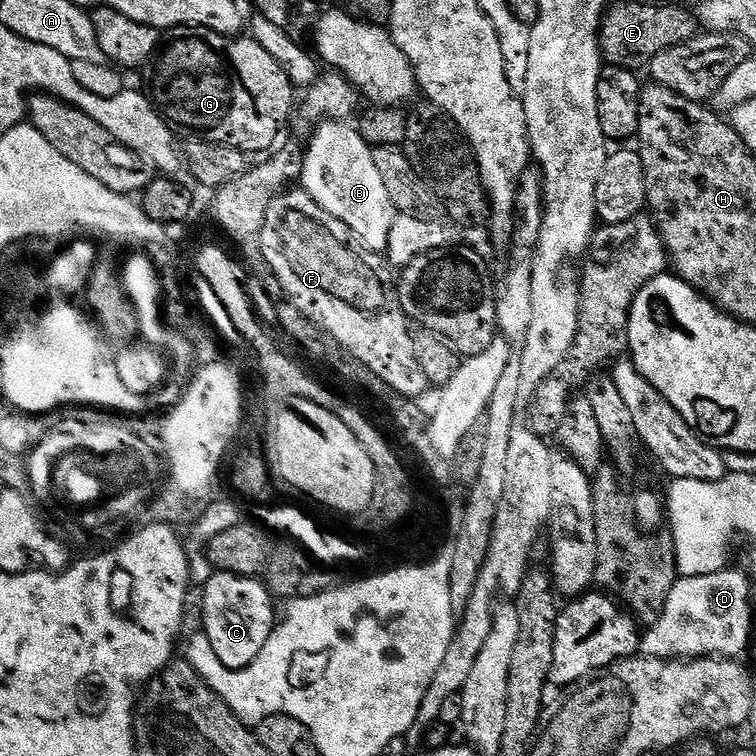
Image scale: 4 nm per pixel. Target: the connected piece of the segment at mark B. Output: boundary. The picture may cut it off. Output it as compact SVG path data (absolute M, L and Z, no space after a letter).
M324 122L317 128L320 129L308 140L308 149L302 152L299 183L303 191L308 192L326 214L347 226L351 239L365 253L383 253L388 230L398 213L390 194L386 194L378 166L374 166L372 148L351 123Z

